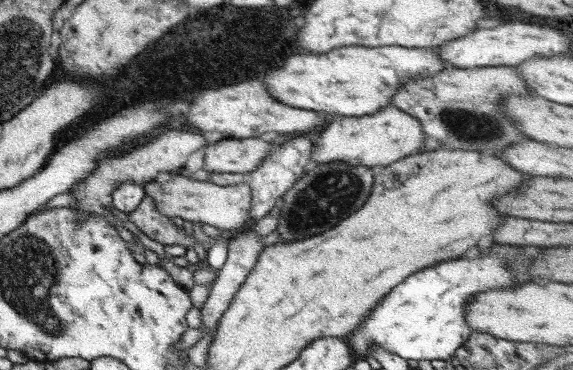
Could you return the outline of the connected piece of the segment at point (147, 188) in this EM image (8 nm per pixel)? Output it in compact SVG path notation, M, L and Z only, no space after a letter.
M173 174L162 177L158 181L151 181L143 185L145 195L154 199L159 208L160 214L171 219L181 217L183 220L199 221L205 225L213 225L218 229L229 231L233 234L245 228L250 221L252 208L251 187L246 183L229 187L220 187L209 181L194 181L181 174Z

